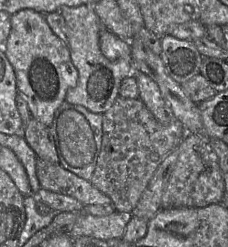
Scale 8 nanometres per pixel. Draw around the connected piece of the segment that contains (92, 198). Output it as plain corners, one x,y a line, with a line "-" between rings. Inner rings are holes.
37,157
36,174
41,188
73,197
85,205
111,204
111,199
94,187
90,181

